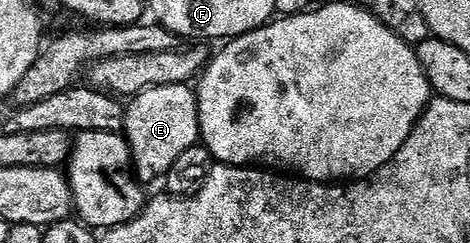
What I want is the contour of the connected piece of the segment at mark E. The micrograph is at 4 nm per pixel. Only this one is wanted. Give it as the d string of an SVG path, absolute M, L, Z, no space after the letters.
M187 83L162 85L146 89L127 104L122 132L132 151L134 174L141 184L163 180L170 165L186 153L186 149L201 142L200 114L195 90Z

